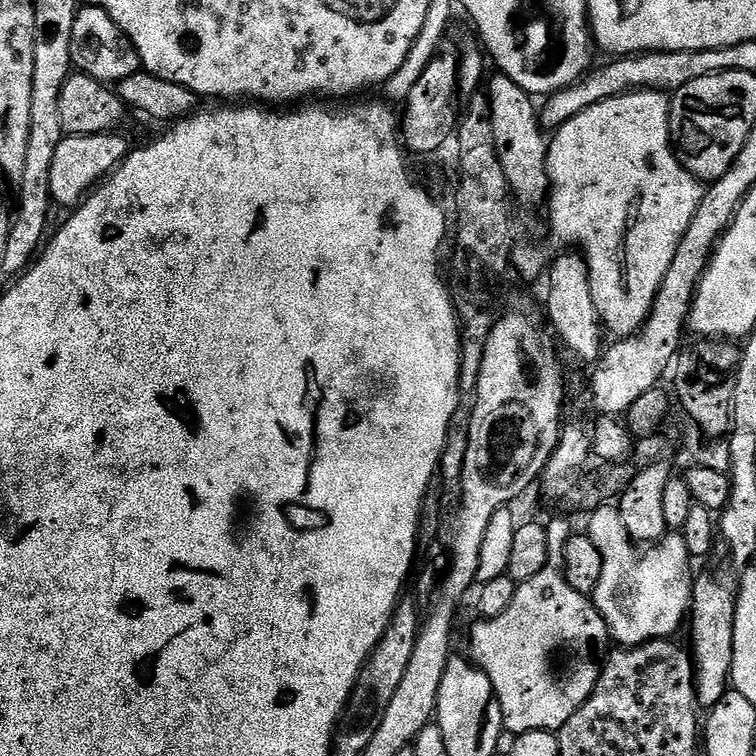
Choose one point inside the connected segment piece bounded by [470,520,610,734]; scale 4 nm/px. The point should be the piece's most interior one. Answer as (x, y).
(542, 654)

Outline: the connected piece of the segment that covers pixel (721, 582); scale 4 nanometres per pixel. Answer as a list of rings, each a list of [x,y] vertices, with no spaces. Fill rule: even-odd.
[[[704,572],[695,577],[692,582],[692,607],[690,609],[690,624],[692,620],[692,644],[690,655],[694,665],[696,682],[696,703],[701,709],[711,710],[719,700],[730,690],[732,679],[732,663],[734,662],[734,626],[737,593],[737,577],[724,572],[719,576],[716,572]]]

